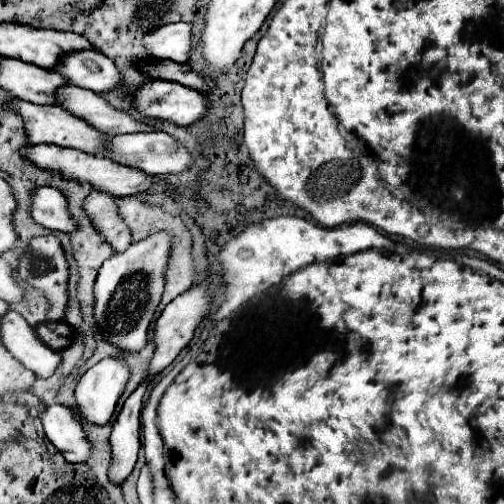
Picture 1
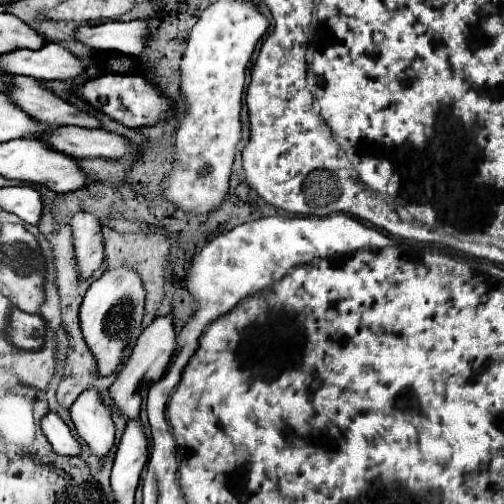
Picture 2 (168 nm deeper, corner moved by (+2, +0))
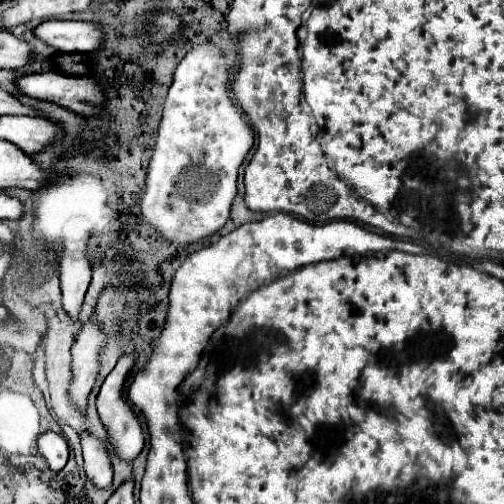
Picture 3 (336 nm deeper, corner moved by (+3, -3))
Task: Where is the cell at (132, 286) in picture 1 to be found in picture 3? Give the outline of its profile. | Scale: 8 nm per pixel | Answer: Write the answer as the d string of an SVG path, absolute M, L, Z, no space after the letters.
M92 317L92 321L76 335L72 345L72 383L68 387L68 395L80 415L86 415L86 403L98 375L98 353L102 347L104 333L100 331L96 317Z

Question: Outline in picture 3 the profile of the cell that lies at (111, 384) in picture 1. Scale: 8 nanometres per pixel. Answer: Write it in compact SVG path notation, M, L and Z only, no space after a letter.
M82 433L82 451L84 451L84 471L92 485L98 489L110 487L112 483L112 465L108 449L90 433Z

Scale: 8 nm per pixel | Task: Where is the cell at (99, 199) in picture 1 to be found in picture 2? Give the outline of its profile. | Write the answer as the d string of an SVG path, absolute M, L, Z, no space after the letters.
M77 212L69 224L73 228L73 246L81 278L89 278L105 260L101 224L91 212Z

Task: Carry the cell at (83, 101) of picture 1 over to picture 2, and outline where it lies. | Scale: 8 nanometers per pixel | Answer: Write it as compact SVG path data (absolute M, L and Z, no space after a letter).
M13 76L13 90L9 92L9 98L29 116L47 126L73 124L81 128L103 128L99 118L75 108L49 88L41 86L39 80L29 76Z

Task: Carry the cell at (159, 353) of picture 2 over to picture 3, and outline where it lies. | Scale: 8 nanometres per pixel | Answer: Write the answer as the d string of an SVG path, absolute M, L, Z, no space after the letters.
M132 353L120 357L118 365L112 369L112 373L110 373L110 375L106 377L106 381L102 383L100 393L98 393L98 399L96 399L98 415L100 415L100 421L102 421L104 427L106 427L108 441L110 441L116 457L120 457L120 459L126 461L126 463L132 463L132 461L138 457L138 453L142 451L142 447L144 447L144 433L142 433L140 421L138 421L136 413L130 409L130 405L128 405L128 403L124 401L124 397L122 397L122 385L124 385L126 375L132 371L132 365L134 365L134 355L132 355Z

